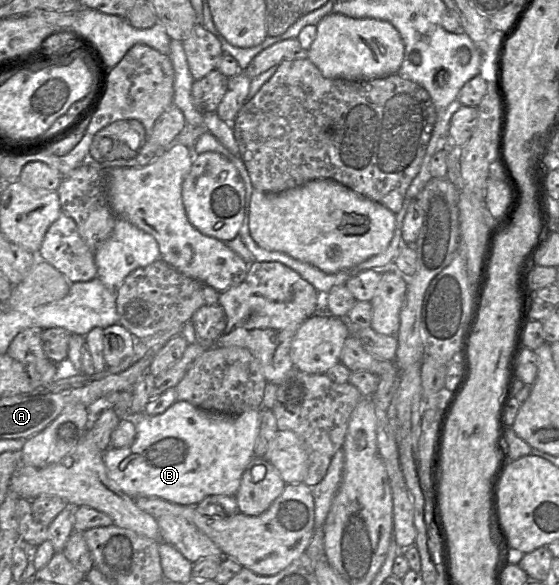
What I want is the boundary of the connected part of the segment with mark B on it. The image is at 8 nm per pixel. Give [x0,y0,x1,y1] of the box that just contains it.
[104,400,260,506]

